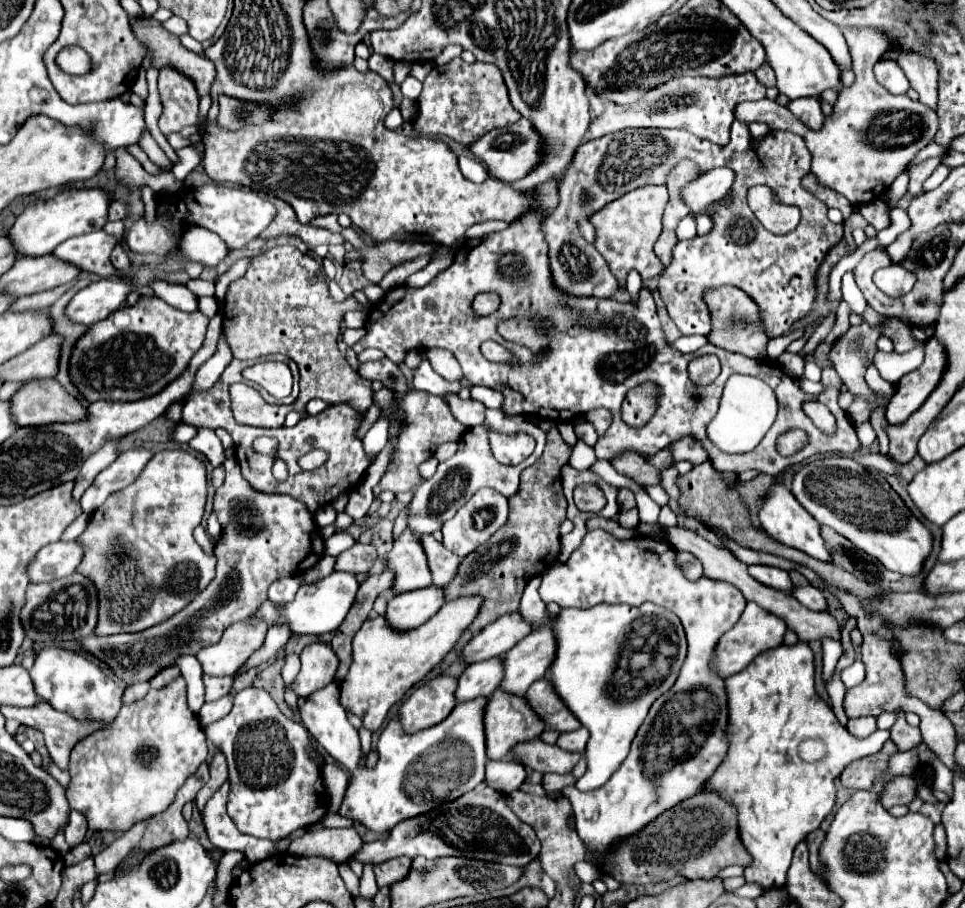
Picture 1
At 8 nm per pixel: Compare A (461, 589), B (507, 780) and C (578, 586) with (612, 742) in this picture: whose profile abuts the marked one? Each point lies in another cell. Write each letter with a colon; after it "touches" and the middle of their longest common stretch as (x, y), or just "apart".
A: touches (523, 590)
B: apart
C: touches (658, 697)

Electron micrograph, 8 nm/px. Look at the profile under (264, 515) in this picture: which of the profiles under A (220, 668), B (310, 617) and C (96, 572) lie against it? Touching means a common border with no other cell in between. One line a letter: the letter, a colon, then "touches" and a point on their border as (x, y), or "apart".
A: touches (222, 633)
B: touches (260, 606)
C: touches (172, 615)

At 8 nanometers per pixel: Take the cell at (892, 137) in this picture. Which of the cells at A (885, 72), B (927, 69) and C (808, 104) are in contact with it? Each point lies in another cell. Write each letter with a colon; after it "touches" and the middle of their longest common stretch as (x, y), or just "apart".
A: touches (881, 84)
B: touches (926, 105)
C: touches (803, 122)

